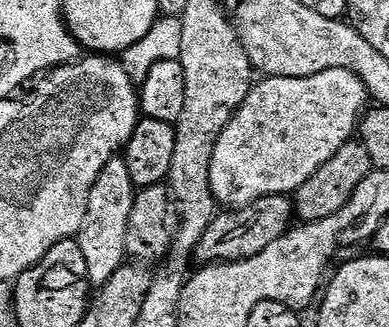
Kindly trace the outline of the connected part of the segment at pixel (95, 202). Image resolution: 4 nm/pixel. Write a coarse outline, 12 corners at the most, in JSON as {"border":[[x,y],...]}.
{"border":[[125,159],[92,186],[77,234],[91,285],[127,263],[136,189]]}

